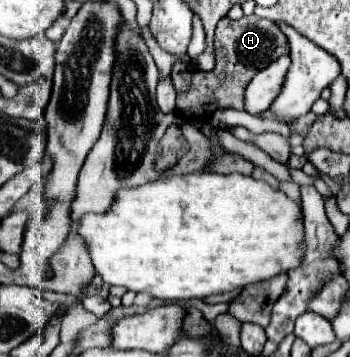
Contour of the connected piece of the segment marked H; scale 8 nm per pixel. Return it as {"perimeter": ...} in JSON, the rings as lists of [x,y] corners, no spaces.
{"perimeter":[[[243,16],[241,20],[233,22],[229,18],[223,18],[215,30],[215,54],[217,54],[217,66],[213,72],[201,72],[197,70],[193,74],[193,82],[187,94],[177,96],[177,110],[185,118],[205,118],[213,114],[217,108],[235,108],[243,110],[243,92],[245,86],[251,82],[251,78],[271,62],[275,62],[279,56],[289,54],[289,44],[285,34],[279,30],[279,26],[271,20],[253,16]]]}

